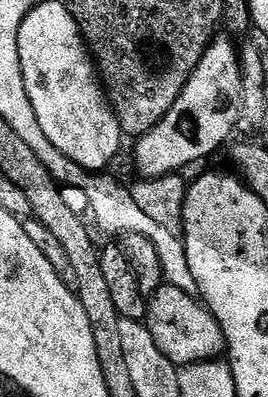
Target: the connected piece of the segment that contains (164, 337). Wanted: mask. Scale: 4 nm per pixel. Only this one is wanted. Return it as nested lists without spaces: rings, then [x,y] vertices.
[[[163,285],[148,303],[148,323],[152,328],[161,348],[162,354],[175,364],[186,363],[193,365],[195,363],[204,363],[210,360],[217,360],[228,347],[228,332],[225,327],[219,323],[213,313],[213,310],[201,298],[196,298],[191,292],[182,291],[174,286]]]

